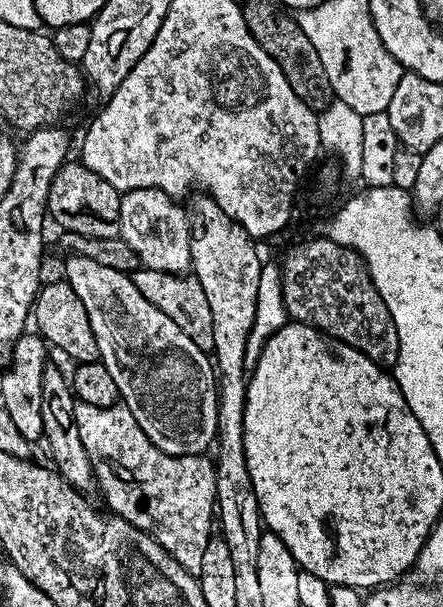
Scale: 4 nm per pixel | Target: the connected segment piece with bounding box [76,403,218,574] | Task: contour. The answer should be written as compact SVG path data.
M77 403L76 421L78 434L82 434L82 446L86 446L86 454L96 472L99 491L104 491L104 496L108 499L107 507L138 530L150 534L188 572L199 574L202 570L202 558L206 554L206 546L214 536L214 517L218 512L215 463L204 454L171 456L158 450L158 446L154 446L154 442L146 438L134 414L130 414L130 410L123 406L99 408Z

